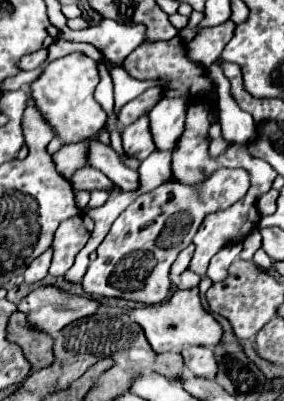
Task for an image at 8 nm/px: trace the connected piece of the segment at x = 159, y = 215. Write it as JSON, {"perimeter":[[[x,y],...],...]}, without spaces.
{"perimeter":[[[220,168],[216,170],[204,184],[198,186],[188,186],[182,182],[164,182],[162,186],[154,188],[152,192],[146,192],[138,196],[112,224],[110,232],[98,246],[98,256],[94,262],[90,262],[88,272],[82,280],[84,294],[90,298],[120,298],[120,300],[134,300],[140,304],[160,304],[168,298],[170,292],[170,266],[174,264],[178,252],[186,248],[196,230],[200,228],[202,220],[206,214],[216,212],[216,210],[226,210],[232,206],[236,200],[240,200],[250,188],[250,174],[244,168]]]}

